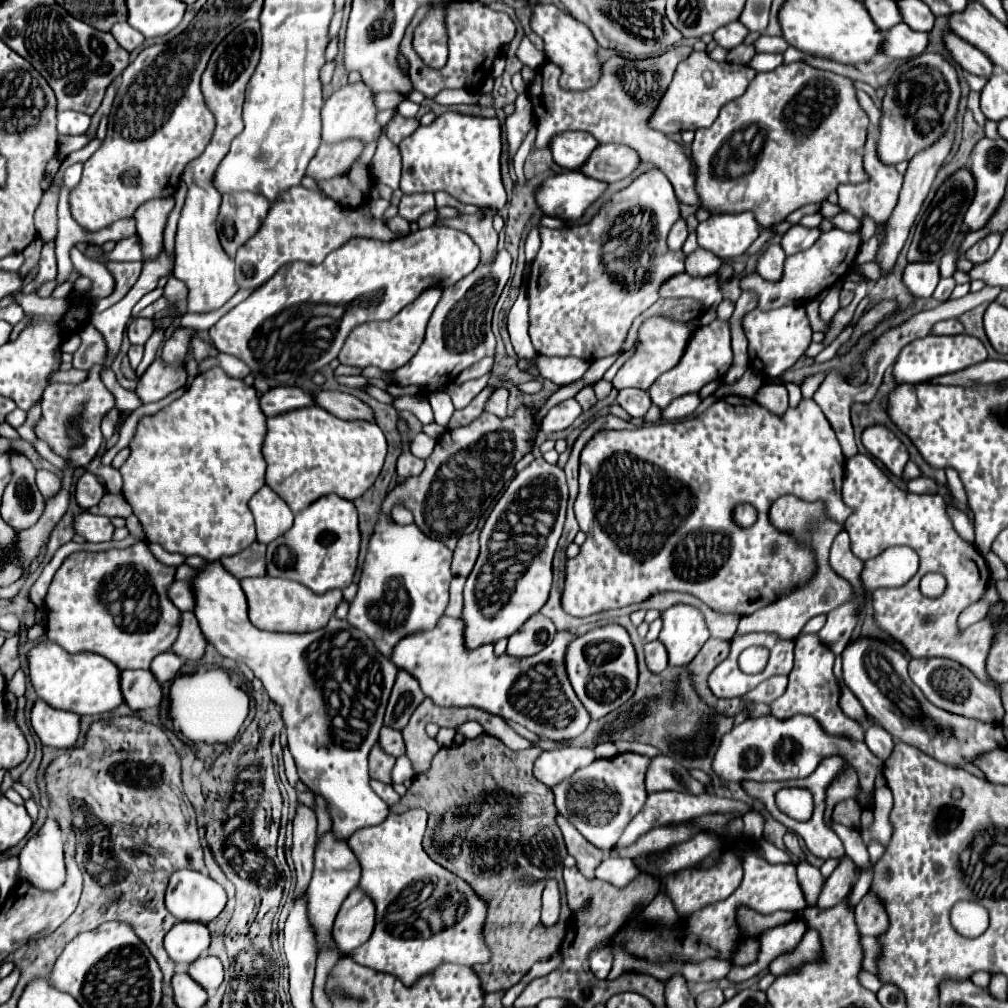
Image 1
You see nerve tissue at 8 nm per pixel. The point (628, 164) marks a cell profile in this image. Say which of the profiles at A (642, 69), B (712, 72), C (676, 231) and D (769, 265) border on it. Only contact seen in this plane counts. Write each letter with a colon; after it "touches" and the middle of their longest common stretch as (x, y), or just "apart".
A: touches (626, 146)
B: apart
C: apart
D: apart

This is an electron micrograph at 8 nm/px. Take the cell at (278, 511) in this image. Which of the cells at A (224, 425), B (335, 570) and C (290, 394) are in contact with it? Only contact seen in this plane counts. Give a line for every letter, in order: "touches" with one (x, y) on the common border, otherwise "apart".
A: touches (252, 513)
B: touches (283, 532)
C: apart

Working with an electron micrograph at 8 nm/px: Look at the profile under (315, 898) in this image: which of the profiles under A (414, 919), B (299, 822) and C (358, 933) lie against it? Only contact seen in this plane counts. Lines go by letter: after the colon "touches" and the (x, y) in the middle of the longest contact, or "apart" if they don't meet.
A: touches (357, 859)
B: touches (313, 863)
C: touches (338, 911)

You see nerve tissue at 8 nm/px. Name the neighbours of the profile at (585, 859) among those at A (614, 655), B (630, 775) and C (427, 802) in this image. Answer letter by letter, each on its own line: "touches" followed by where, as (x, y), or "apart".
A: apart
B: touches (582, 834)
C: touches (562, 834)

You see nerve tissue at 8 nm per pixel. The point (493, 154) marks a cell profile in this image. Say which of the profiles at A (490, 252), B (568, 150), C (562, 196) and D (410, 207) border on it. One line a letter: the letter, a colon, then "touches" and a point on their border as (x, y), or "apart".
A: touches (489, 206)
B: apart
C: apart
D: touches (419, 192)

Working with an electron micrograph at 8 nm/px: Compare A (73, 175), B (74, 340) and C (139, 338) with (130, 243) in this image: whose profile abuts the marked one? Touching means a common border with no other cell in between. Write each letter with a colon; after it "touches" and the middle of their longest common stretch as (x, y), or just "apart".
A: apart
B: apart
C: apart

